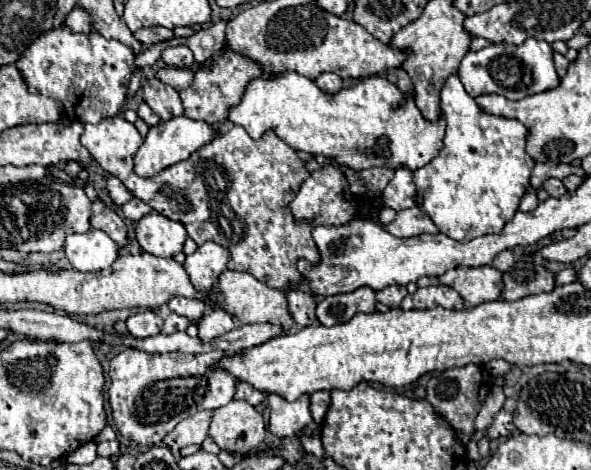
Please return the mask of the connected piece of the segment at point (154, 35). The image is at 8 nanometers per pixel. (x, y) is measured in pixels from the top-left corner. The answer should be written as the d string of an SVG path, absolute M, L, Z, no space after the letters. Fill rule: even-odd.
M141 28L135 32L135 38L145 44L145 46L153 46L157 42L163 42L163 40L171 40L173 38L173 30L167 30L167 28Z

